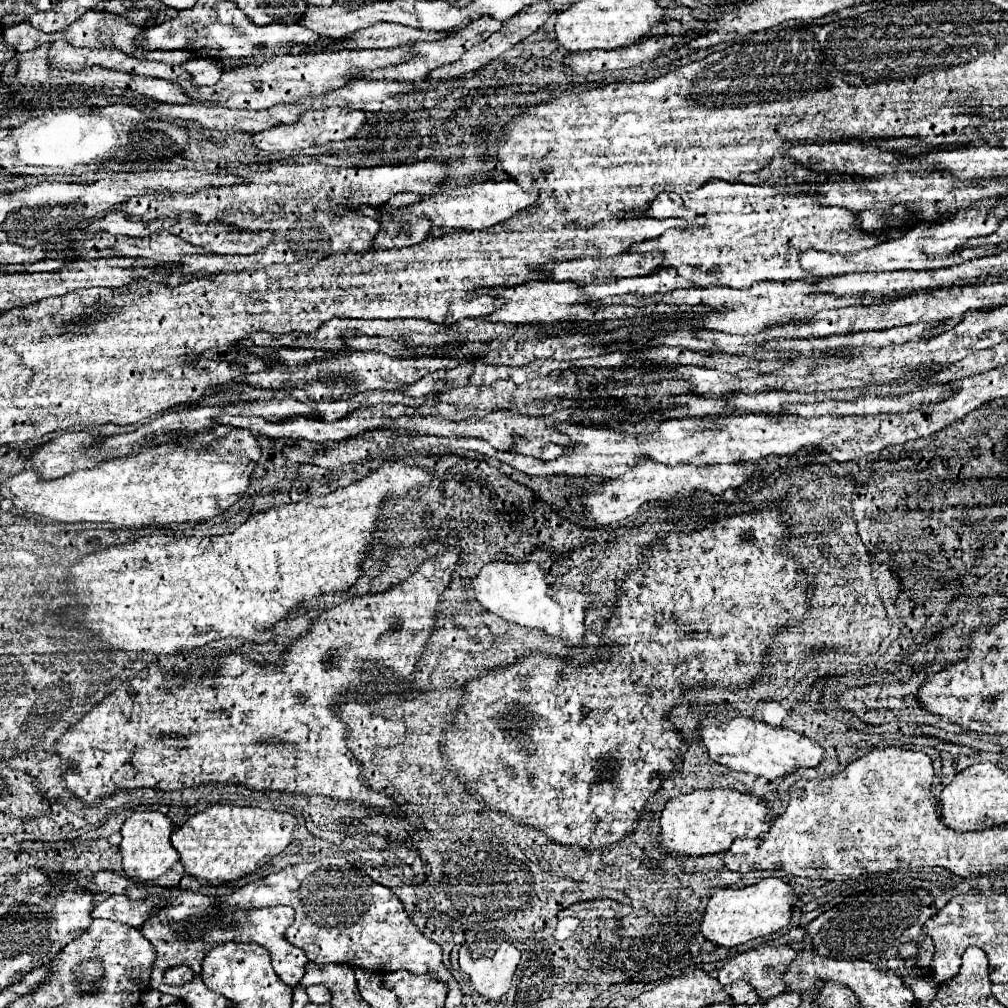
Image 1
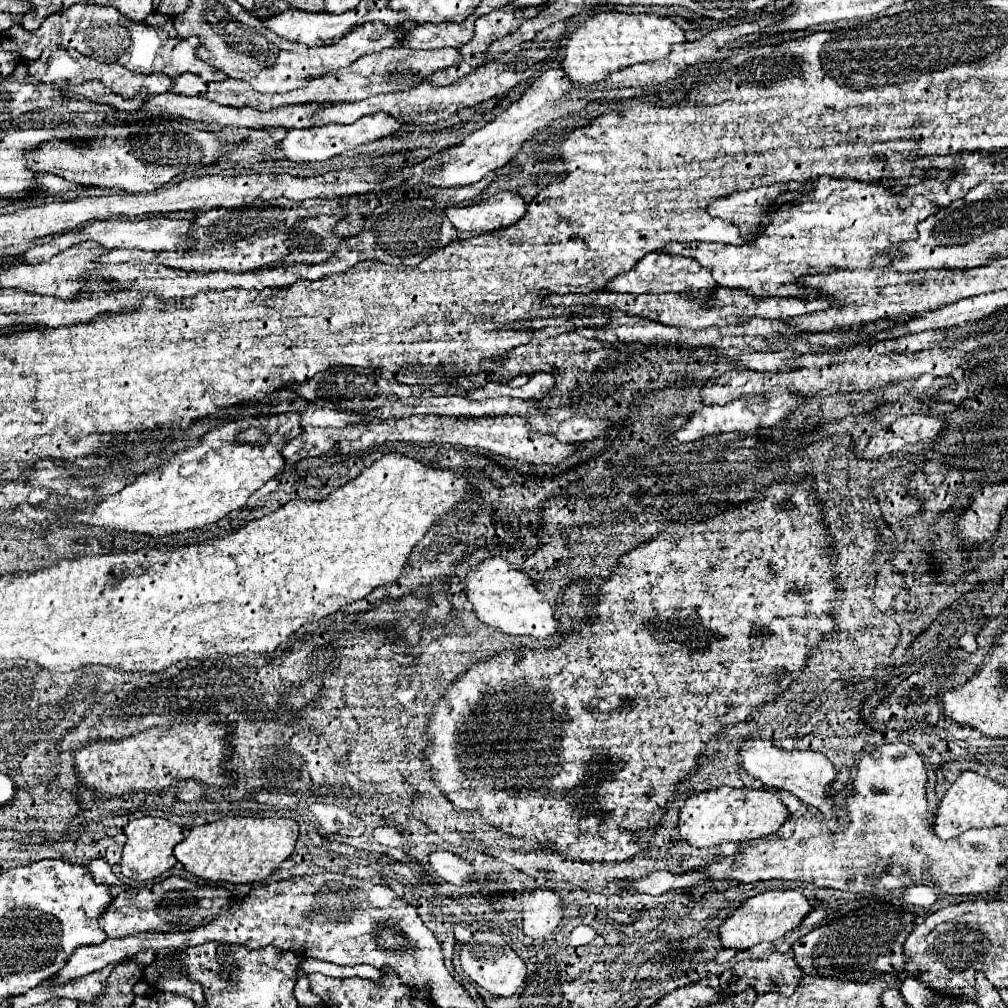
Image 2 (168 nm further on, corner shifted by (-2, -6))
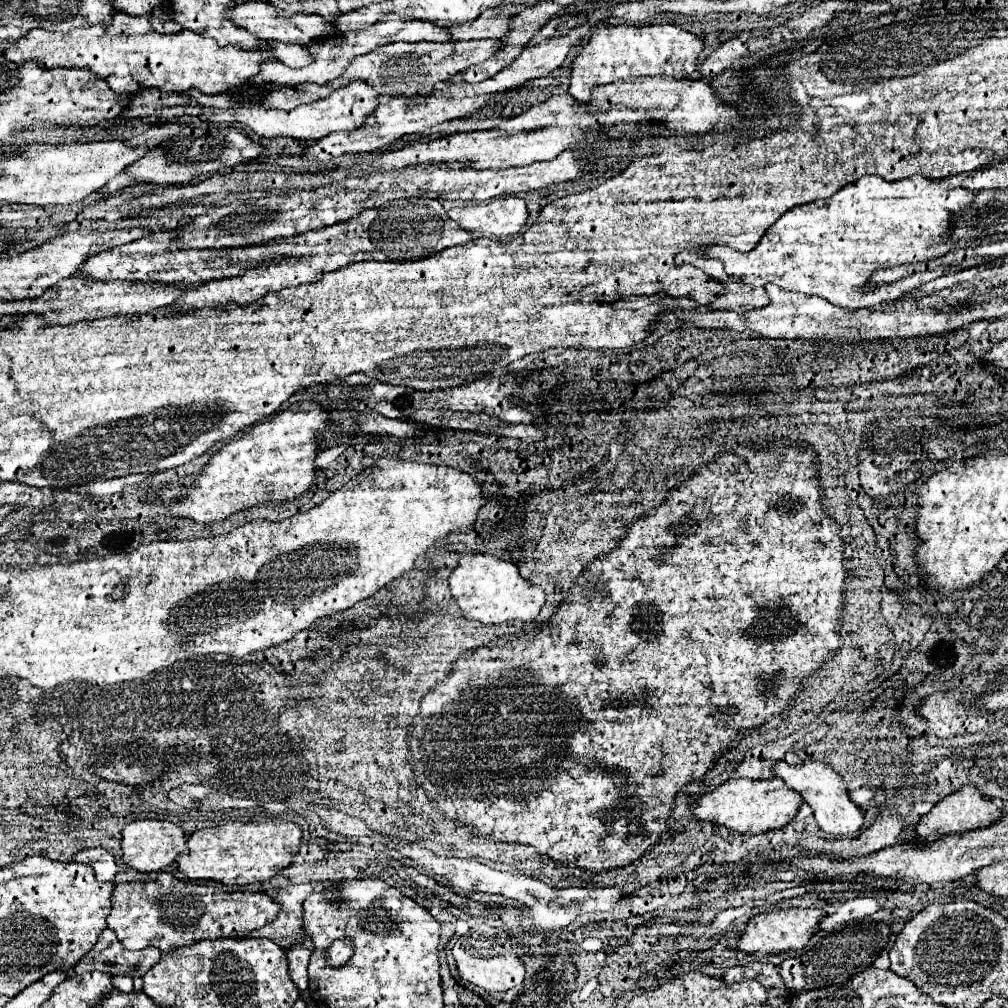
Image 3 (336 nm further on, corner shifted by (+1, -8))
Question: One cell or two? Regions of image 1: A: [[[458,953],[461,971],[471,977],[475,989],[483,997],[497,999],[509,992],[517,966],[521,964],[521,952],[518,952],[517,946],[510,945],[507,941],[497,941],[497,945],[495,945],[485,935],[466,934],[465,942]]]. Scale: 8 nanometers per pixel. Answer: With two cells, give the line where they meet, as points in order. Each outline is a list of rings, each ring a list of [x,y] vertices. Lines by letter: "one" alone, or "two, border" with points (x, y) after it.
A: one

